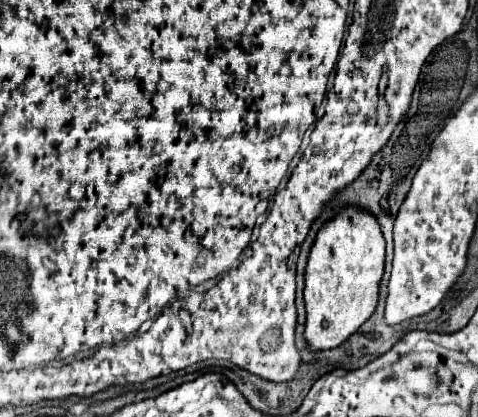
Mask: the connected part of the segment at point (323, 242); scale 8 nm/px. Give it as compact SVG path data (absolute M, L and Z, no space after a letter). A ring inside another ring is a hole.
M344 207L320 229L308 257L304 287L304 339L310 351L324 351L342 345L354 331L358 331L362 323L372 317L378 305L384 261L384 237L378 221L374 221L374 215L366 215L366 211L350 211L350 207Z

